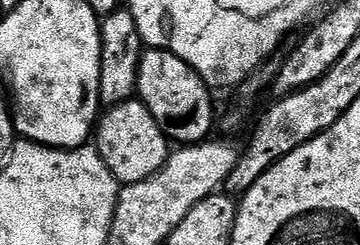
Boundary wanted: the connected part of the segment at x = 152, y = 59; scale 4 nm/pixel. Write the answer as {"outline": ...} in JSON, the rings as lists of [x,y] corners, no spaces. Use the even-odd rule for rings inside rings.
{"outline":[[[145,48],[138,67],[136,97],[154,115],[154,123],[158,123],[169,142],[180,147],[199,145],[213,136],[212,96],[213,90],[196,74],[194,67],[178,59],[178,55],[165,49]]]}

